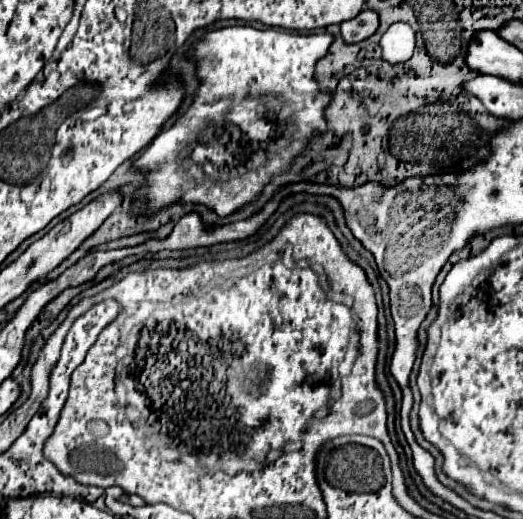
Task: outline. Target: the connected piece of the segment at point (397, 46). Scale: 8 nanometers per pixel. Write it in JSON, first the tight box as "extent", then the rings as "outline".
{"extent":[380,23,414,63],"outline":[[[394,23],[380,39],[382,59],[388,63],[404,63],[414,51],[414,31],[408,23]]]}

